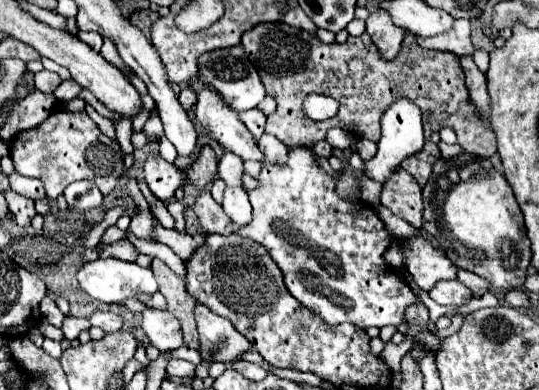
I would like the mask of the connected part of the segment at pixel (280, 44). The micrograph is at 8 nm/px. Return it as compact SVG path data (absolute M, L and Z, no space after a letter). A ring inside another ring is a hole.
M284 22L258 24L242 36L242 46L250 62L256 66L266 92L276 100L276 110L268 116L266 132L286 146L314 146L324 140L324 134L330 128L340 128L358 138L378 142L380 116L396 100L408 98L420 108L426 134L451 127L464 152L484 158L496 154L496 136L468 96L458 56L452 52L426 50L416 42L414 34L406 36L400 54L392 60L380 56L366 32L362 36L348 36L344 44L324 44L314 34L292 28ZM308 94L332 96L340 104L338 114L322 122L308 120L302 108L304 96ZM470 108L474 108L474 112L470 112Z

